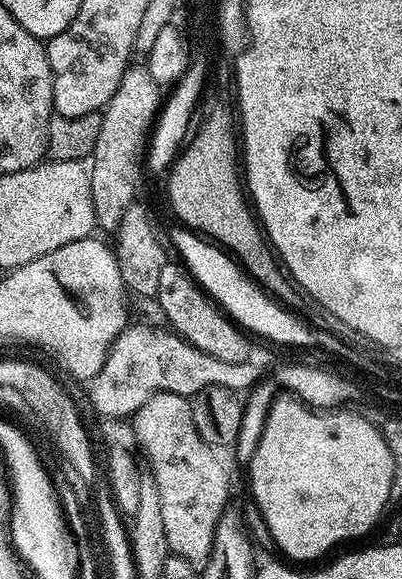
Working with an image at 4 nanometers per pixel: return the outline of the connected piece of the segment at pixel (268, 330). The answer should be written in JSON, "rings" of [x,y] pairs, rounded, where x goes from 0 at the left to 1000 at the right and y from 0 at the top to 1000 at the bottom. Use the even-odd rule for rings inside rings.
{"rings":[[[443,396],[423,406],[433,427],[445,434],[450,453],[493,485],[493,494],[624,580],[654,579],[682,592],[714,592],[721,599],[769,601],[784,573],[774,560],[724,541],[704,525],[684,520],[644,496],[609,466],[550,425],[515,416],[500,404],[470,396]],[[632,577],[632,579],[629,579]],[[781,577],[781,579],[779,579]]]}

